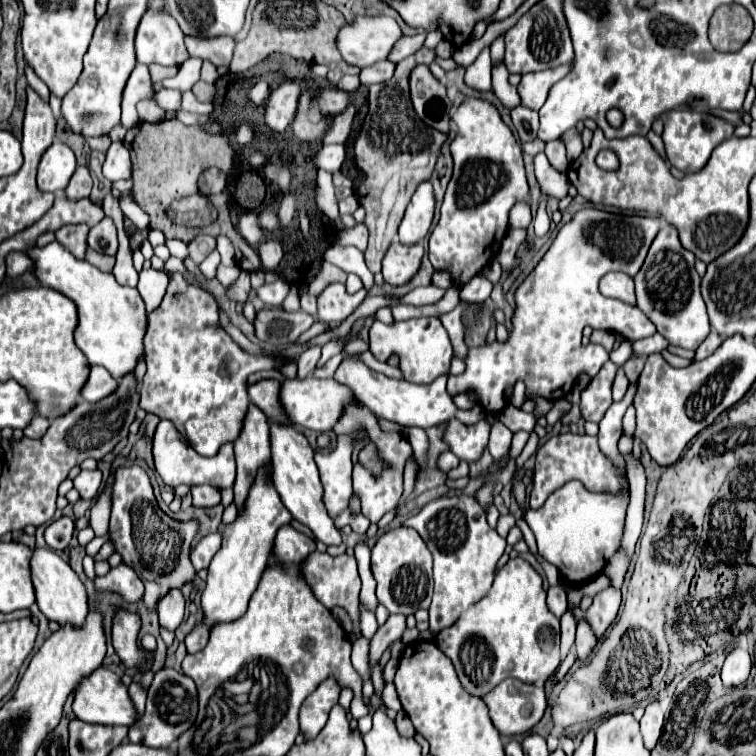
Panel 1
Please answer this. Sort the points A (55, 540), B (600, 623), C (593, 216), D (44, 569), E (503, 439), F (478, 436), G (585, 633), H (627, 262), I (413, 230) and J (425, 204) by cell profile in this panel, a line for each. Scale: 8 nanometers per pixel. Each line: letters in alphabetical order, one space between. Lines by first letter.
A
B
C H
D
E
F
G
I J

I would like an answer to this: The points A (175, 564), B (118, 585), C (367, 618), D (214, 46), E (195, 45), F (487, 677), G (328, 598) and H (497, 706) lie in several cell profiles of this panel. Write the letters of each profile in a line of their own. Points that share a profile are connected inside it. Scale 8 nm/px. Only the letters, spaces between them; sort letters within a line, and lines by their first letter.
A
B
C
D E
F
G
H

